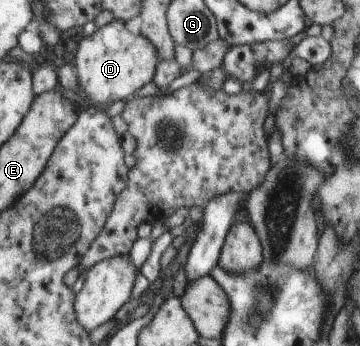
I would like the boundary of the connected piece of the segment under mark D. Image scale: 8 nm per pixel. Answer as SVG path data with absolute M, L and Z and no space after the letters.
M115 19L90 36L84 36L73 62L79 85L87 94L85 104L103 107L104 104L111 105L117 100L129 98L156 76L157 60L156 46L145 35L131 33L122 20Z

